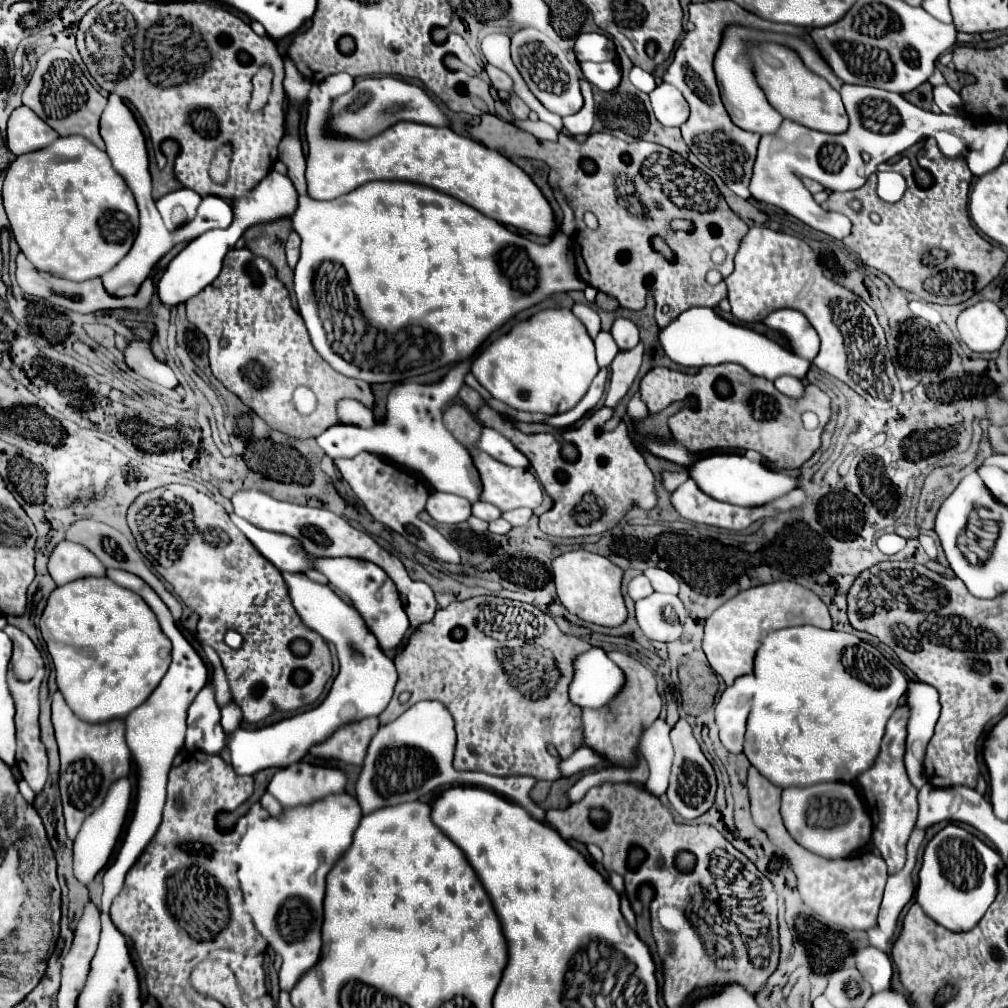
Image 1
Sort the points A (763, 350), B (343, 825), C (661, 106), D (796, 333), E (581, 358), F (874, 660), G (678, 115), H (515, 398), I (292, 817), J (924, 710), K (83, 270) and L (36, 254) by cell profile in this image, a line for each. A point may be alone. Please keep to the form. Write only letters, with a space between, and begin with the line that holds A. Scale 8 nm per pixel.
A
B I
C G
D
E H
F
J
K L

